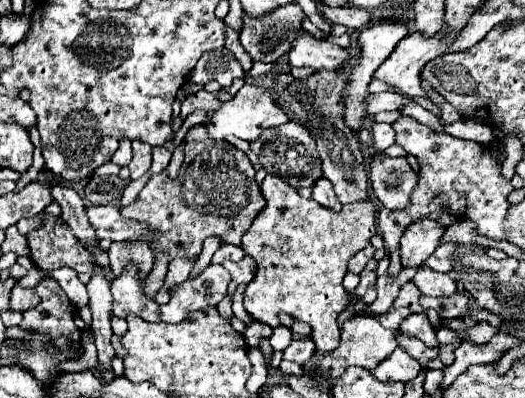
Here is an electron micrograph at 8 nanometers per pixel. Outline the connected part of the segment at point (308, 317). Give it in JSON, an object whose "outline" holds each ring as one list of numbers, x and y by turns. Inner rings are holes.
{"outline":[[270,174,264,178,260,188,266,198,266,208,252,222,250,230,246,232,246,238,242,238,244,252,250,254,258,264,256,276,244,292,244,308,252,316,252,320,264,322,270,328,280,326,278,314,286,312,292,318,310,324,314,344,320,352,334,350,334,346,338,346,336,318,350,302,348,292,342,286,346,264,352,258,352,254,362,250,368,244,368,240,376,234,376,204,372,202,372,198,368,198,366,202,354,202,354,206,344,206,340,212,332,212,324,206,318,206,318,202,314,200,302,198,292,186]]}

